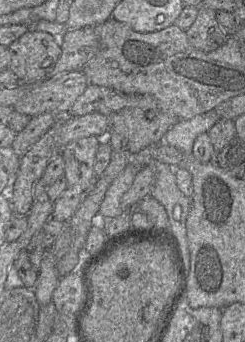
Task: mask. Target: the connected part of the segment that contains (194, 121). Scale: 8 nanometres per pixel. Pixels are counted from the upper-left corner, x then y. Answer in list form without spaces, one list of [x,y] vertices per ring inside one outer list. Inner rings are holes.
[[[214,109],[190,119],[181,119],[166,132],[161,143],[174,146],[185,154],[192,154],[197,136],[208,132],[218,120],[219,116]]]

